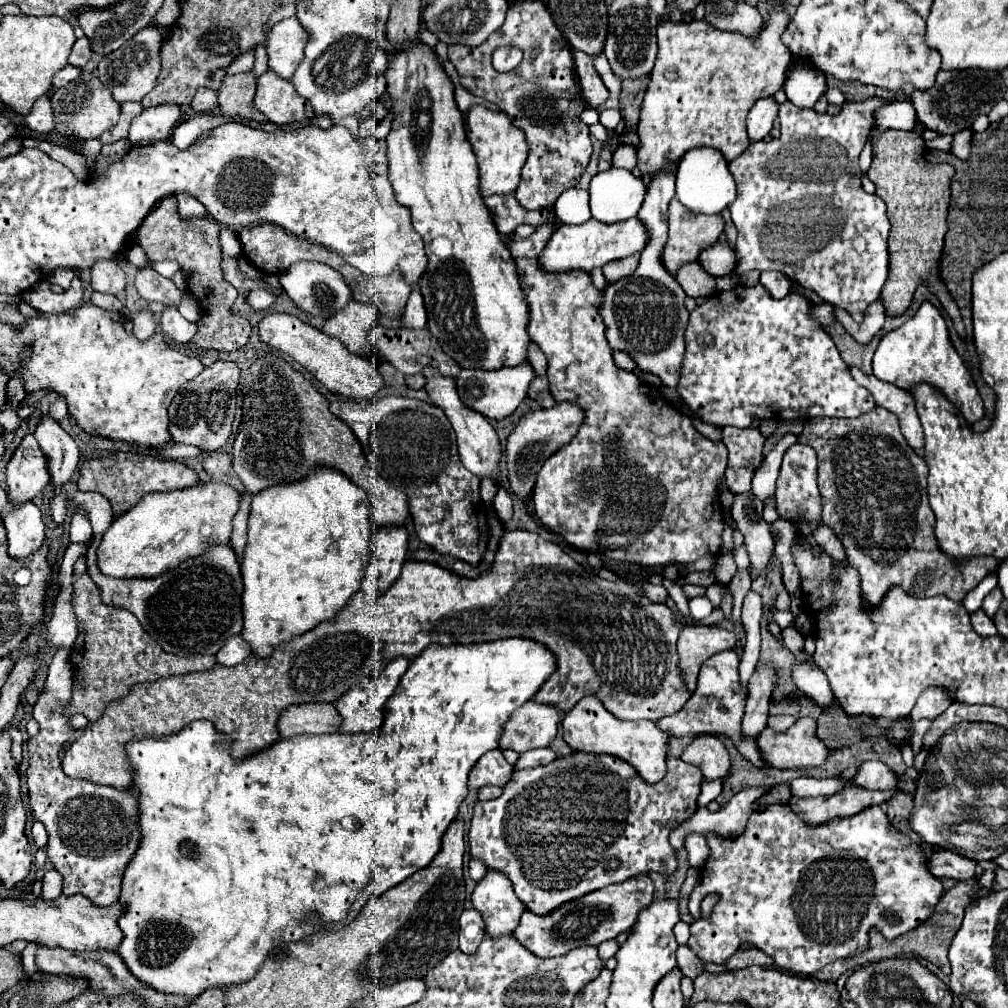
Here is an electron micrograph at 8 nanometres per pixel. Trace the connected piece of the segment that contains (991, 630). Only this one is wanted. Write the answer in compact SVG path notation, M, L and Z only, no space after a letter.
M984 610L972 612L970 618L972 618L974 630L976 630L980 636L994 636L994 634L998 634L998 630L996 630L996 626L994 626L994 620L992 620L988 614L984 614Z

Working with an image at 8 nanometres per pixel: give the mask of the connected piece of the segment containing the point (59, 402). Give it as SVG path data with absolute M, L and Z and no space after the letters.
M58 394L56 402L52 402L52 406L50 406L50 416L52 416L54 420L62 420L62 418L64 418L66 414L68 414L68 406L66 406L66 398Z

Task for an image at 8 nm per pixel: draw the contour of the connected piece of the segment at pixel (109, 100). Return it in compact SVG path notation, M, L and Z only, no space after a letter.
M82 70L82 74L68 86L54 90L50 94L50 102L52 102L56 132L82 140L98 138L102 132L112 128L120 116L120 104L112 98L110 90L96 78L96 74L88 70Z

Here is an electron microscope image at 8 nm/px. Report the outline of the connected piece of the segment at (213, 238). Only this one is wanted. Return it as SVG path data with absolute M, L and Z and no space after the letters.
M164 198L138 228L138 244L146 250L150 260L176 260L186 274L186 290L200 304L202 318L196 322L198 332L192 344L202 350L234 352L240 350L250 338L250 322L232 314L232 302L236 300L236 288L222 276L222 252L218 244L220 226L208 218L182 220L176 210L176 198Z

